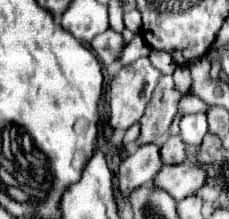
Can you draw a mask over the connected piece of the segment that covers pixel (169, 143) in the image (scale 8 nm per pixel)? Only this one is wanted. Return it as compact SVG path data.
M168 136L168 138L164 138L162 140L162 148L160 148L160 154L162 154L162 162L164 164L174 164L174 152L178 152L180 156L178 156L178 162L182 162L184 160L184 152L186 150L186 144L182 142L182 138L180 136Z

